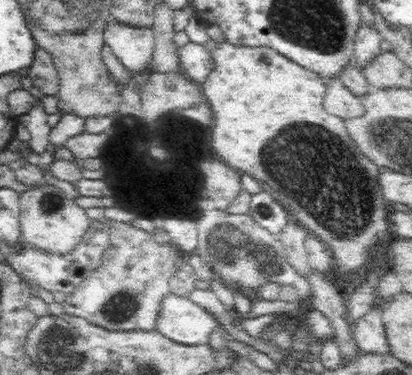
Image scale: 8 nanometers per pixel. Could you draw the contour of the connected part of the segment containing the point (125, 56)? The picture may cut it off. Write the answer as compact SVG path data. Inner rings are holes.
M110 18L106 21L105 28L102 28L102 36L103 43L109 45L109 48L117 55L117 58L121 60L128 71L143 71L145 66L151 63L156 41L151 28L136 27Z

